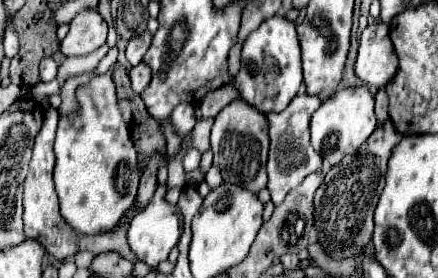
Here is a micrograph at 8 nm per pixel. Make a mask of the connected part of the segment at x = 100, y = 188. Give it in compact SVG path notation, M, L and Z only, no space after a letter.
M113 70L93 76L75 90L79 108L59 116L55 136L55 190L61 204L61 216L79 234L109 232L135 202L139 172L137 150L131 132L121 116Z

